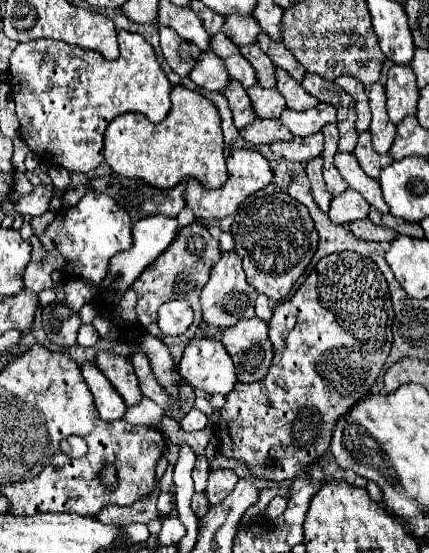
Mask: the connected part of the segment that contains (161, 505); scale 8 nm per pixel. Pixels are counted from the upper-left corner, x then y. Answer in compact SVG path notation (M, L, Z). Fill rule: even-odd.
M159 493L159 501L157 501L157 509L163 515L169 515L175 507L175 495L173 493Z

